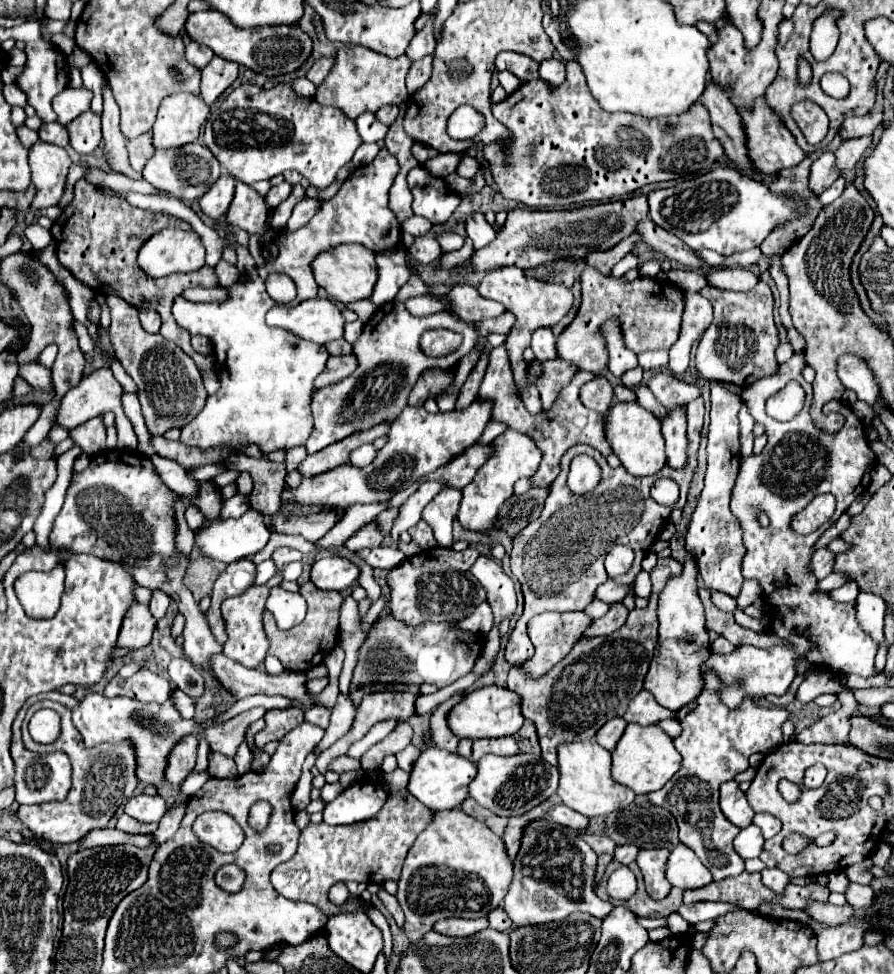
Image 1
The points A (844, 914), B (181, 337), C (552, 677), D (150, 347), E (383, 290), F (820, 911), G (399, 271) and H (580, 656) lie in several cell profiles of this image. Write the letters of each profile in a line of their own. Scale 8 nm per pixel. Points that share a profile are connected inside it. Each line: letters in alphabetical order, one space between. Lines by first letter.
A F
B
C H
D
E G

